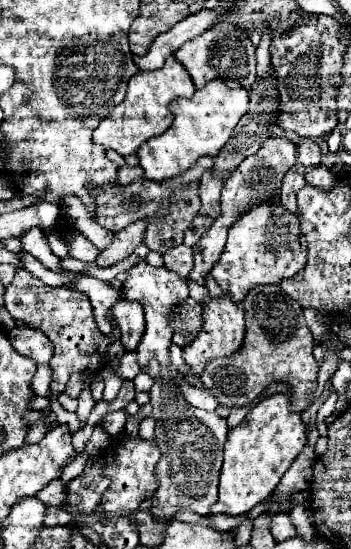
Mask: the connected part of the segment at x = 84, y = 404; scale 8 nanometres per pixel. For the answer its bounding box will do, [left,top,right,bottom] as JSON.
[76,389,96,421]

